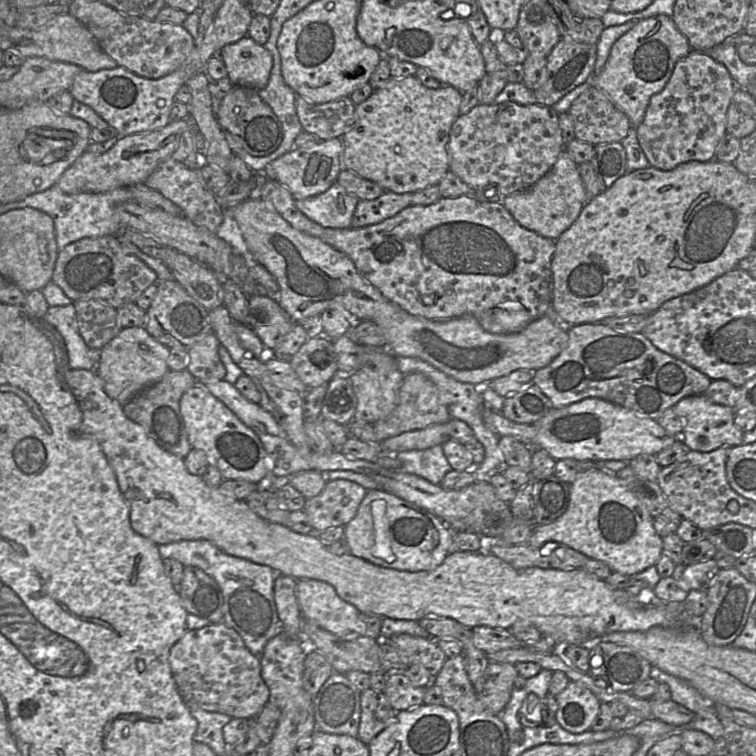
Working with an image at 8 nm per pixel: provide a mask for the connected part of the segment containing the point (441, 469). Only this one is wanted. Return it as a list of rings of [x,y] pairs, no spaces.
[[[441,445],[425,450],[399,452],[397,457],[401,465],[395,471],[415,474],[436,485],[452,470]]]

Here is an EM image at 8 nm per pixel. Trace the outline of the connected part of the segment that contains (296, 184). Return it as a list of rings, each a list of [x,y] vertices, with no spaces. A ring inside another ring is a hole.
[[[333,138],[306,144],[285,153],[267,166],[267,177],[285,186],[295,200],[303,200],[327,191],[337,180],[342,166],[343,143],[341,138]]]

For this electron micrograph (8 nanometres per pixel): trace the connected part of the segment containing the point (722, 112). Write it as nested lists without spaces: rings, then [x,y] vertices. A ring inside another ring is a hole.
[[[692,50],[678,60],[667,84],[650,98],[643,120],[635,128],[649,166],[661,170],[672,170],[677,165],[689,161],[714,160],[717,148],[727,133],[727,111],[736,86],[727,68],[706,52]]]

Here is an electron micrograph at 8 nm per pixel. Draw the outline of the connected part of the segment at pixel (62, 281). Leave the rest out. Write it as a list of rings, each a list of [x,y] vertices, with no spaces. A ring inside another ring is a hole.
[[[103,236],[80,239],[59,251],[51,281],[61,288],[73,302],[97,300],[118,309],[127,303],[136,303],[136,300],[149,286],[157,283],[157,275],[139,258],[125,252],[117,236]]]

